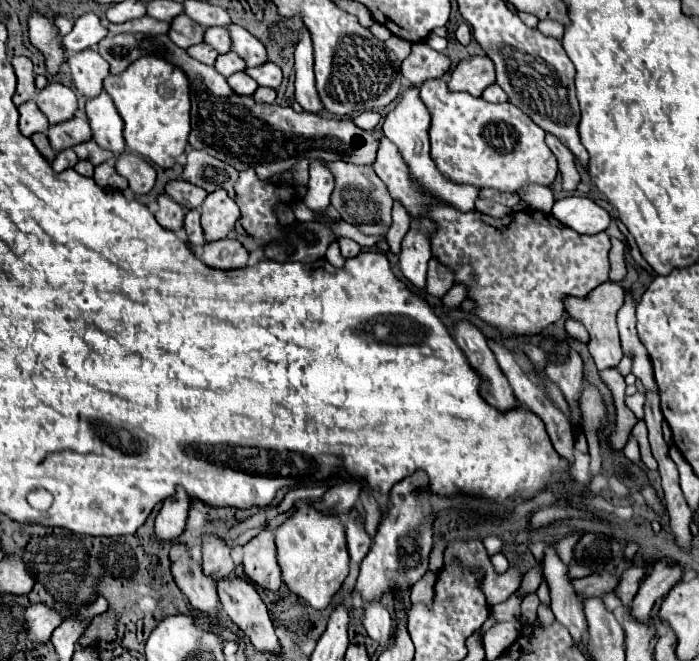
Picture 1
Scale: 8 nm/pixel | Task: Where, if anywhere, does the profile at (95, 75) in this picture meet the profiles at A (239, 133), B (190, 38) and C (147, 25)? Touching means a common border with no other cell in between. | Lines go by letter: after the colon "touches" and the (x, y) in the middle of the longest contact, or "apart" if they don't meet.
A: touches (103, 59)
B: apart
C: apart

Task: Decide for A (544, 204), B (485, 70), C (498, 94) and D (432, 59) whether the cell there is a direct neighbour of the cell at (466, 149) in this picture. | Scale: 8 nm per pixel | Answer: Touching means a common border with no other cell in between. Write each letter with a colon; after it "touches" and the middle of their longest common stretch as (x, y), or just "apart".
A: touches (533, 183)
B: touches (461, 91)
C: touches (492, 102)
D: touches (432, 79)

